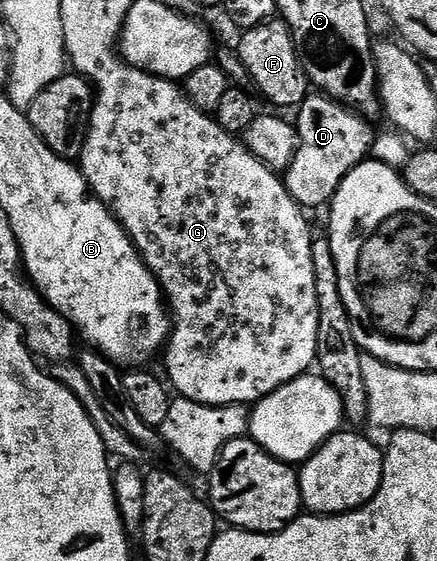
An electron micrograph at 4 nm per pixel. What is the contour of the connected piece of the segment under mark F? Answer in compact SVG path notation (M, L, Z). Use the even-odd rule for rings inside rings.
M272 18L256 28L246 29L242 35L237 55L245 66L248 81L252 85L255 83L254 91L259 91L269 103L276 104L279 108L298 109L309 95L309 81L297 58L295 43L286 24L282 19Z

